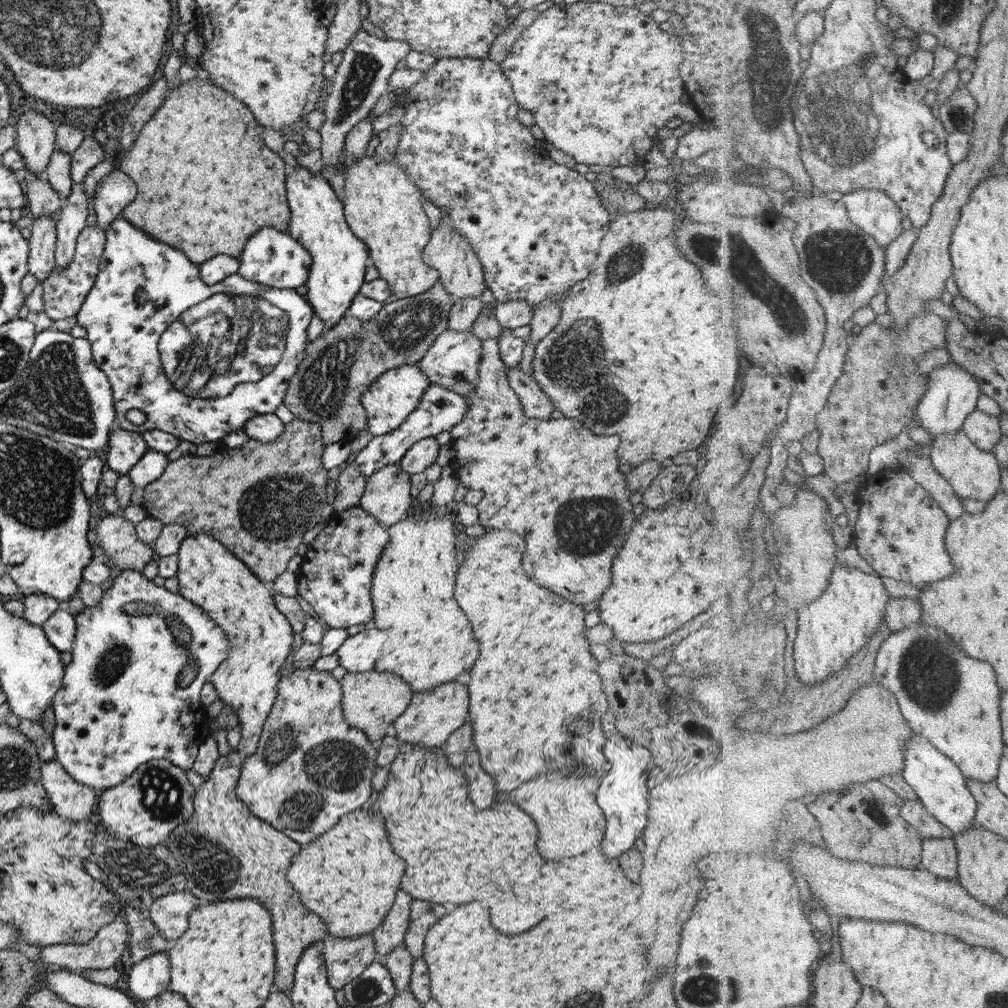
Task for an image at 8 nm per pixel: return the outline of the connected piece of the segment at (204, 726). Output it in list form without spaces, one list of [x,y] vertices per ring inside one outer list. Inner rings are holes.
[[[123,569],[109,588],[102,592],[101,598],[94,607],[83,607],[78,614],[74,616],[74,641],[71,643],[71,659],[67,665],[64,666],[61,684],[57,689],[57,692],[50,700],[50,707],[54,714],[54,727],[51,732],[51,740],[54,744],[54,760],[57,761],[65,772],[76,783],[90,786],[95,790],[105,790],[111,788],[116,784],[119,784],[122,780],[125,780],[140,764],[147,762],[148,760],[167,759],[171,764],[176,767],[191,769],[191,765],[195,760],[195,755],[198,751],[198,746],[208,737],[208,731],[210,728],[211,719],[204,714],[203,705],[200,703],[200,690],[204,682],[207,682],[210,676],[215,672],[215,669],[224,661],[224,658],[229,651],[229,641],[227,635],[222,631],[221,627],[218,627],[214,620],[211,620],[207,613],[199,608],[196,604],[193,604],[190,600],[183,598],[179,593],[171,593],[163,586],[156,586],[150,580],[147,580],[142,571],[134,571],[133,569]],[[125,604],[139,604],[144,606],[138,608],[138,612],[135,614],[129,614],[123,606]],[[167,616],[173,616],[175,620],[179,620],[187,630],[189,630],[190,638],[187,640],[187,644],[182,646],[175,642],[175,638],[171,635],[169,628],[167,627]],[[193,662],[197,666],[197,672],[195,676],[187,686],[179,686],[177,683],[177,676],[179,672],[189,664]]]

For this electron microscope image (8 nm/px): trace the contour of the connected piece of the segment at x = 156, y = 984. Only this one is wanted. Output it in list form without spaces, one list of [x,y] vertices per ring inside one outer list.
[[[159,951],[133,963],[127,976],[128,995],[138,1003],[153,998],[168,990],[170,977],[170,958],[166,951]]]

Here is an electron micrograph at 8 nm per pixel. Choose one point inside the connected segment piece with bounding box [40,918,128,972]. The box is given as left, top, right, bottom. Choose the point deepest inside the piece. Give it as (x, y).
(101, 952)

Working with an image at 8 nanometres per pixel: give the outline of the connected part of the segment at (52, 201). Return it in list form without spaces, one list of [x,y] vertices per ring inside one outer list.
[[[27,167],[21,168],[23,172],[23,180],[25,181],[25,203],[29,207],[34,218],[40,216],[55,216],[60,209],[61,202],[57,197],[57,193],[46,182],[43,175],[33,176]]]

